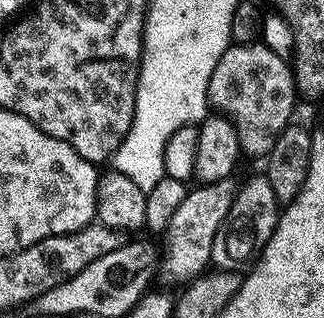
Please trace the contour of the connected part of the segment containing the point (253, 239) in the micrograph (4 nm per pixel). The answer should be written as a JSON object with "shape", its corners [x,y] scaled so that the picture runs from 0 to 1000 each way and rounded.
{"shape":[[[799,544],[781,553],[753,588],[747,579],[728,597],[719,645],[707,645],[707,670],[694,670],[694,695],[682,695],[670,745],[657,745],[651,827],[673,849],[741,858],[784,840],[830,745],[843,745],[849,711],[861,704],[864,673],[867,645],[855,619],[843,619],[843,594],[830,585],[821,547]]]}

